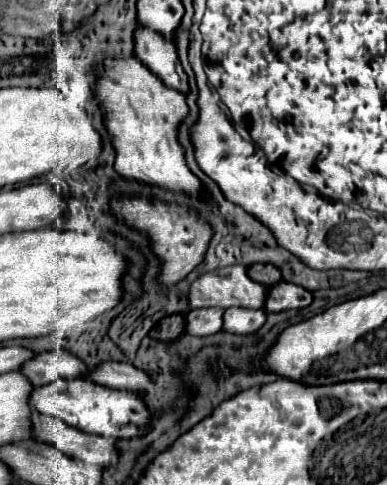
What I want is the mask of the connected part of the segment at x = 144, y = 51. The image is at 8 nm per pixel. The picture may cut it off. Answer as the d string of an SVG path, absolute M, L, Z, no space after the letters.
M137 22L137 28L133 32L133 42L135 42L135 56L145 62L145 66L157 74L159 78L163 78L163 82L167 82L167 86L175 88L175 90L183 90L187 94L189 86L187 86L187 74L181 68L181 62L177 58L177 50L173 40L157 34L155 30L141 26Z

